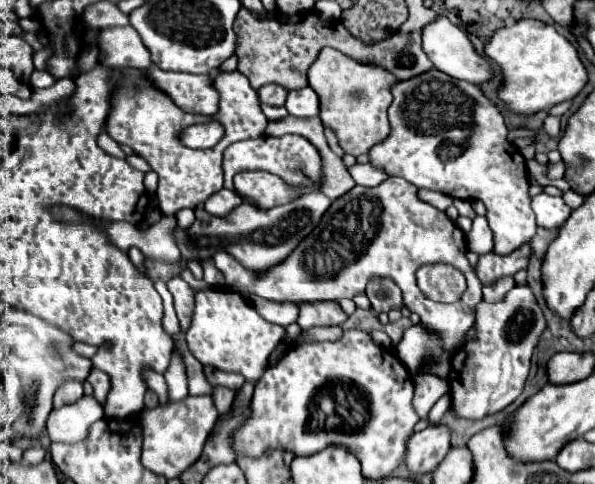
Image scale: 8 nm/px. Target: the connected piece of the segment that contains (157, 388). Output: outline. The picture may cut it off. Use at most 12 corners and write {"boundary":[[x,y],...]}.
{"boundary":[[147,371],[147,387],[155,391],[161,407],[169,403],[163,375]]}

